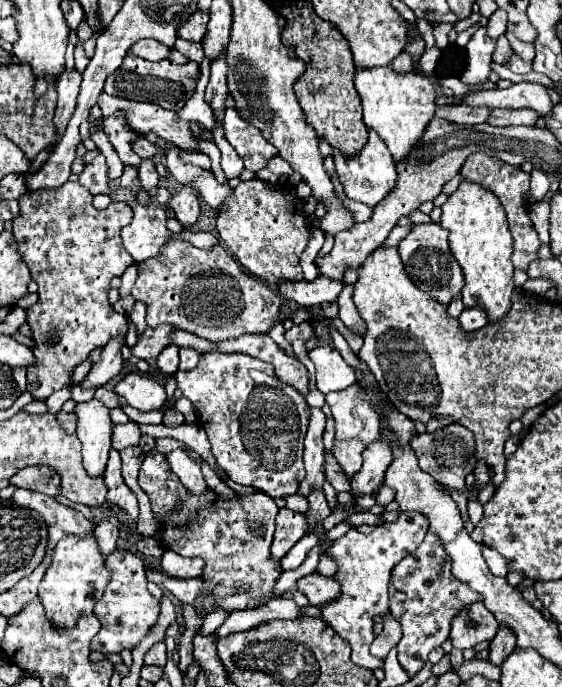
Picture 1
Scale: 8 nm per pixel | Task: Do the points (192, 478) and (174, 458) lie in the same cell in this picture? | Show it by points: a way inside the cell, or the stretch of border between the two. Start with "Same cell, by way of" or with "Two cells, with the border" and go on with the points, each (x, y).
Same cell, by way of (186, 467)

